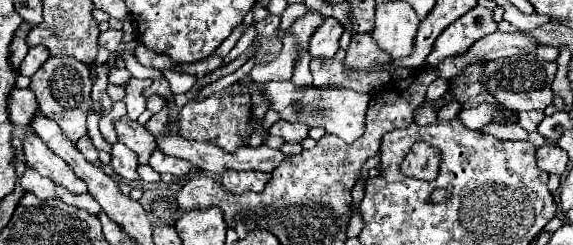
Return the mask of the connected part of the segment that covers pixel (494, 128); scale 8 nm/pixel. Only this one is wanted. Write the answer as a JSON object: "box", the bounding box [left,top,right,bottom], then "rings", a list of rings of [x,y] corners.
{"box":[481,123,529,141],"rings":[[[491,123],[491,125],[485,125],[481,131],[491,133],[495,137],[499,137],[499,139],[509,139],[509,141],[527,141],[527,137],[529,137],[529,133],[517,123],[513,123],[513,125]]]}

